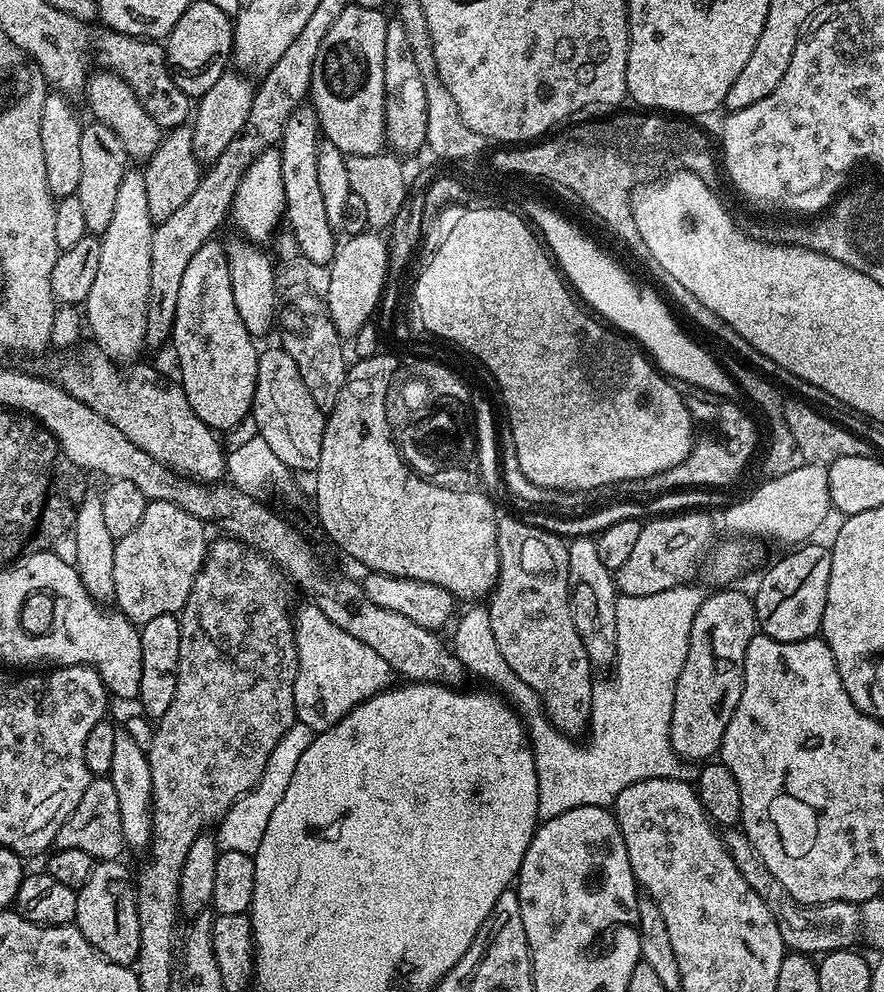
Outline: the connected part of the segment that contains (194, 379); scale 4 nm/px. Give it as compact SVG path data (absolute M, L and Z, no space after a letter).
M216 242L204 244L202 250L198 250L198 254L190 258L186 271L182 274L170 344L171 347L176 347L176 360L180 363L178 382L184 387L186 398L190 398L194 414L198 414L198 418L202 418L206 426L225 434L231 428L238 427L243 420L249 419L260 361L257 341L248 333L246 326L242 326L242 318L238 318L238 306L234 306L234 290L230 286L228 258L225 249L220 249Z

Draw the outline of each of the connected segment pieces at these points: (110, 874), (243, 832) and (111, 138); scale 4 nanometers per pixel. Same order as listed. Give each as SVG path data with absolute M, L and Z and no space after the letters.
M120 860L93 863L90 878L76 893L75 927L94 950L115 964L135 965L140 949L140 923L136 905L134 872Z
M297 722L290 726L290 730L286 730L286 734L282 734L282 738L278 738L278 746L274 746L270 753L270 762L266 762L262 778L245 796L235 800L228 813L216 825L214 835L221 852L238 850L238 854L250 857L256 855L258 846L262 846L262 838L266 835L266 825L270 823L282 794L286 794L286 786L290 786L290 778L298 767L298 758L302 758L302 753L310 747L313 735L310 726Z
M88 122L81 127L80 133L82 134L80 154L82 175L75 196L82 205L89 233L102 234L106 226L110 226L110 218L114 218L118 186L122 186L122 178L125 172L129 171L130 161L126 154L126 146L122 146L118 134L114 134L110 126Z

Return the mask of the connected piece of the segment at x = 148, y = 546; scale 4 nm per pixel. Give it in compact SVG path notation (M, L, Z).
M148 501L146 514L142 514L142 522L116 542L114 546L114 601L120 613L137 626L150 622L150 618L158 618L158 614L176 614L190 598L190 590L194 586L194 578L199 574L208 553L210 536L204 533L205 521L194 518L186 510L174 506L170 502Z

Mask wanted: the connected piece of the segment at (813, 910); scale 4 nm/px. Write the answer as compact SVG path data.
M728 826L723 829L722 835L730 858L734 858L734 866L738 866L738 874L746 878L750 890L754 890L754 894L758 894L758 898L766 902L770 914L774 914L774 922L778 922L778 934L782 934L785 949L819 958L826 952L852 948L855 940L861 939L860 910L857 905L845 900L821 904L798 902L785 890L782 882L778 882L778 878L770 874L766 862L762 862L762 857L758 855L758 850L754 850L745 832L739 827Z

